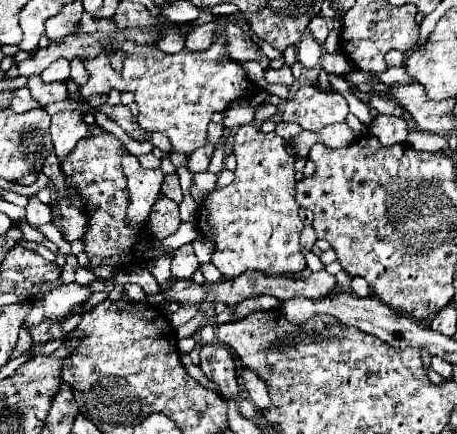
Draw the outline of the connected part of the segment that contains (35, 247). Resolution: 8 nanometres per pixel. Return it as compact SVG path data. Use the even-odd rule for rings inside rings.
M24 240L19 241L18 245L23 246L29 250L33 250L34 252L40 254L47 261L54 262L56 260L56 256L45 246L41 244L37 244L35 242L27 242Z

